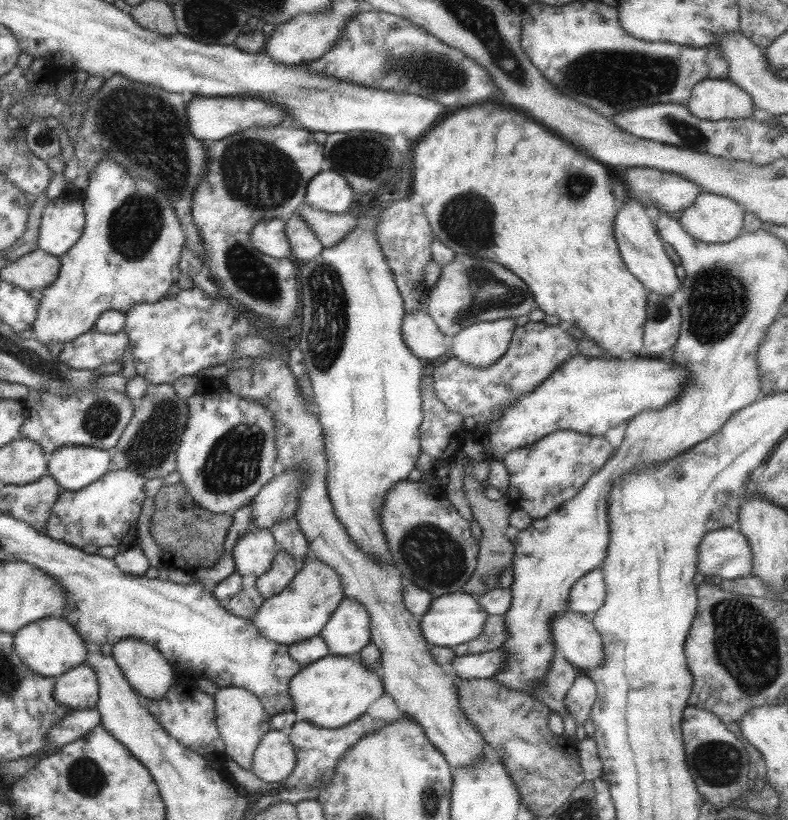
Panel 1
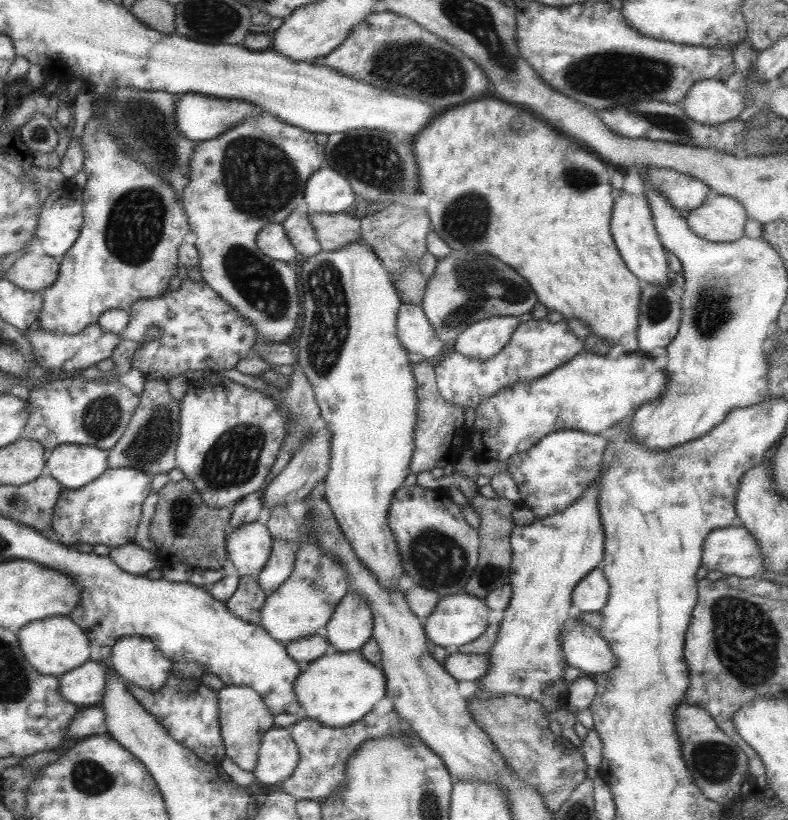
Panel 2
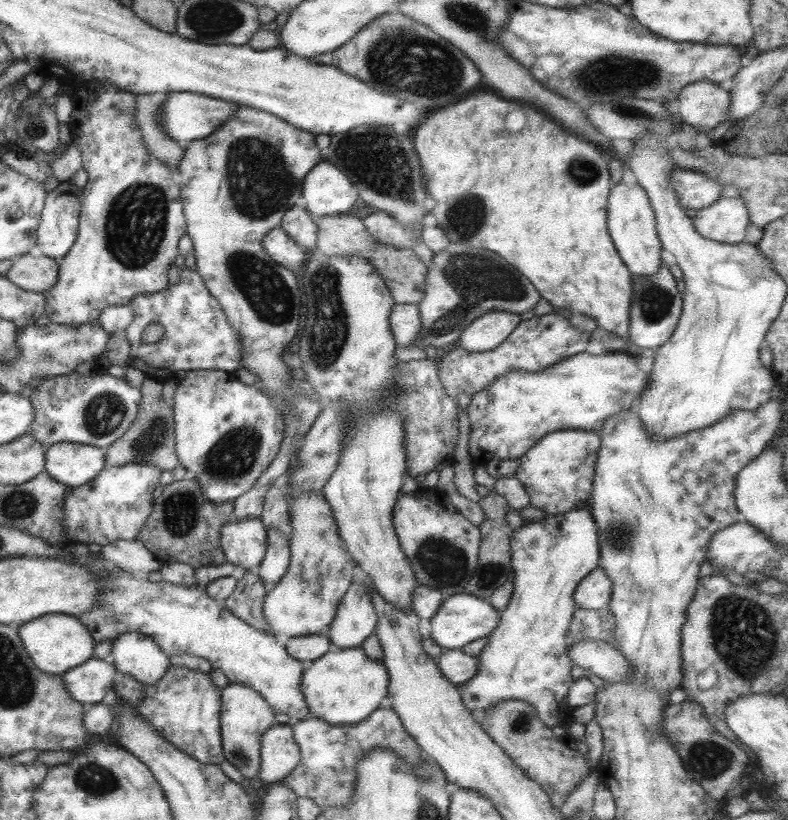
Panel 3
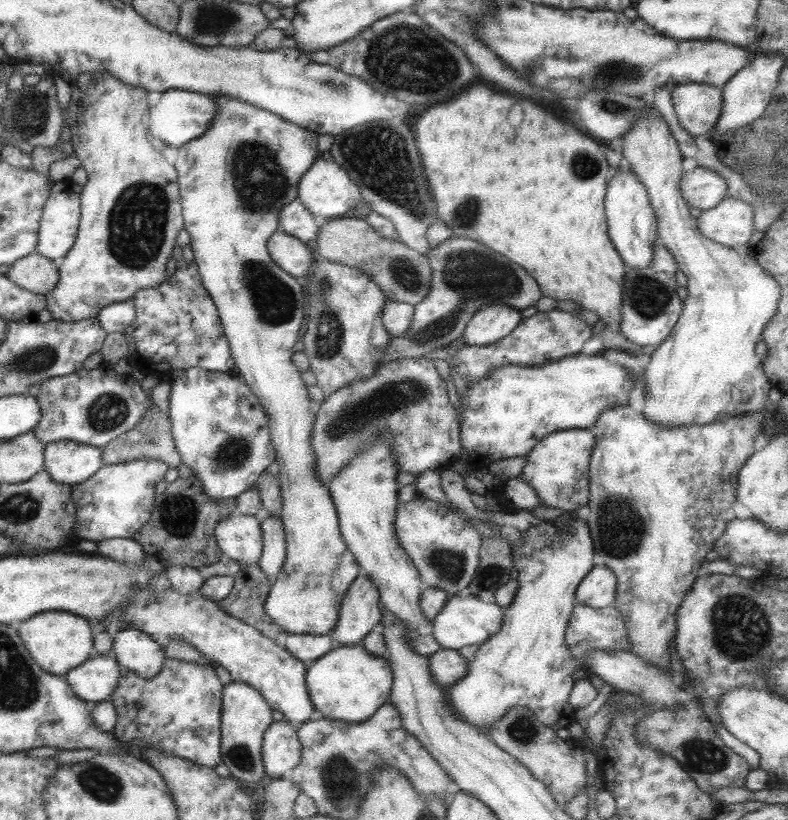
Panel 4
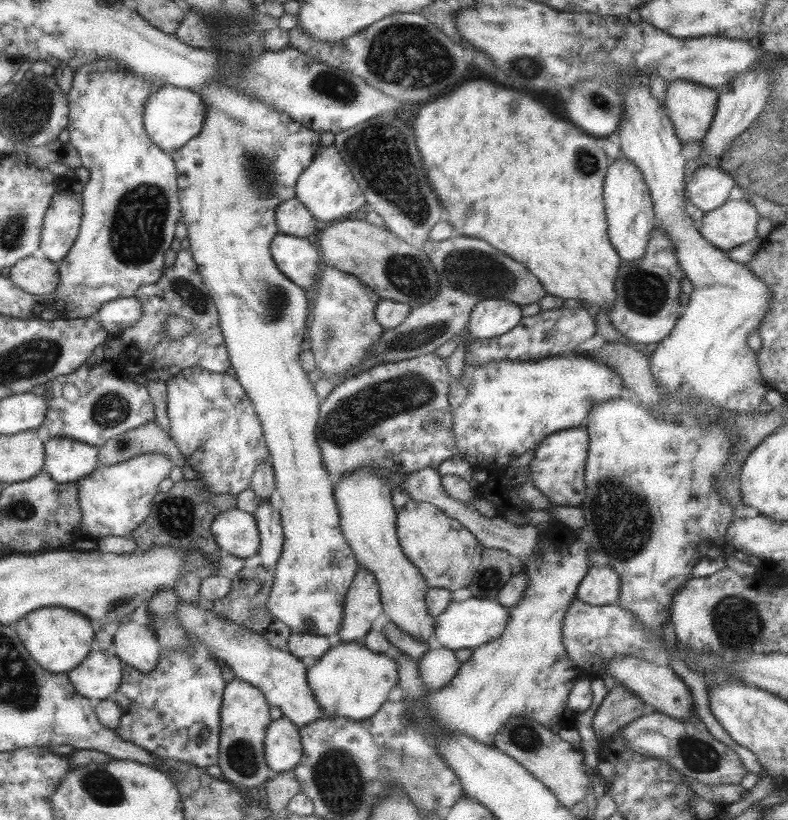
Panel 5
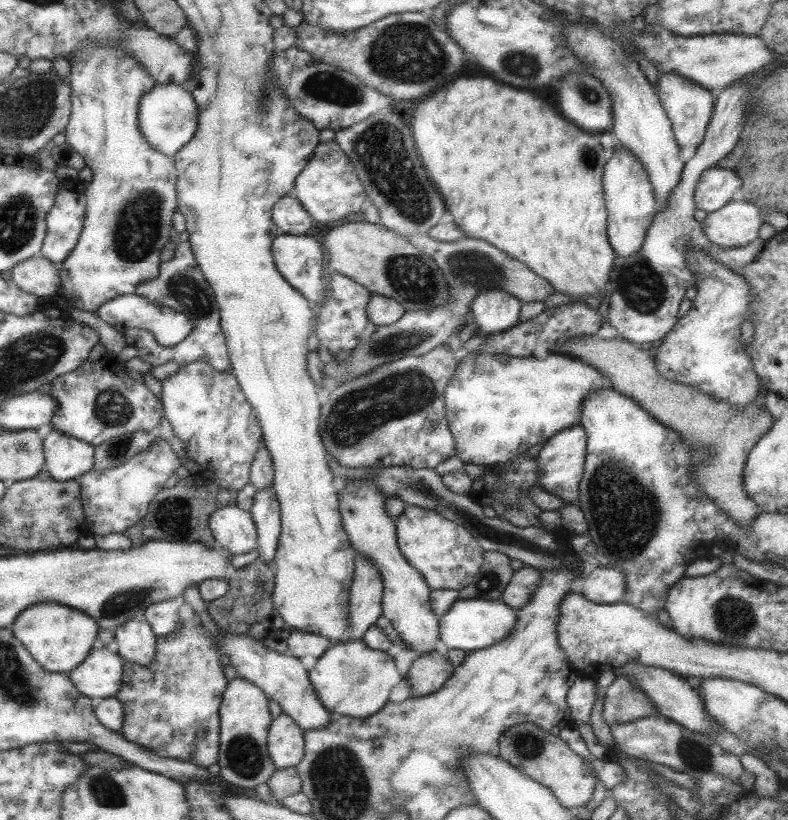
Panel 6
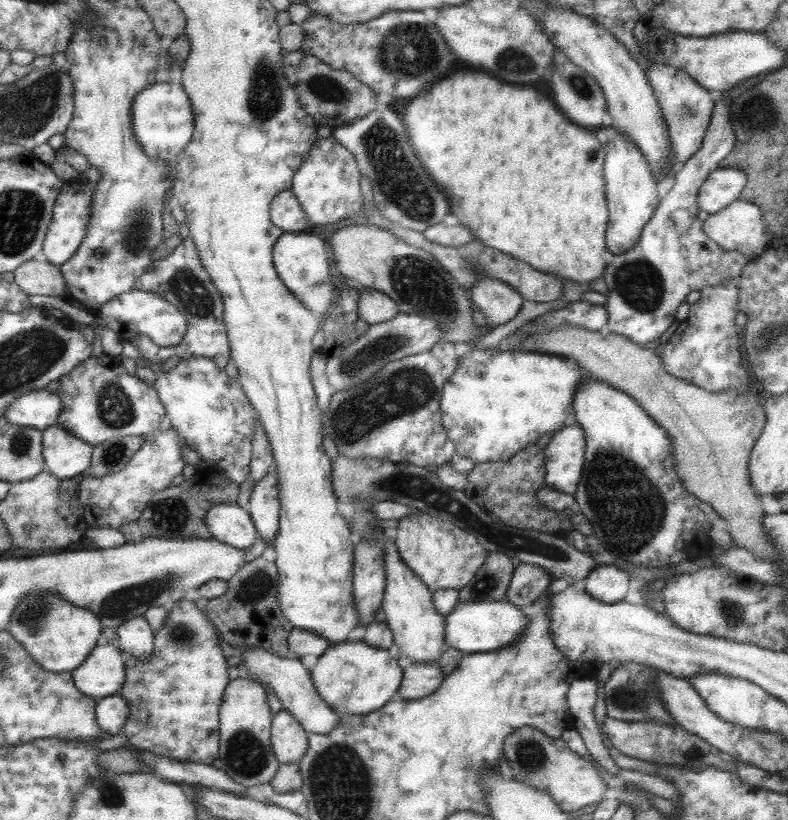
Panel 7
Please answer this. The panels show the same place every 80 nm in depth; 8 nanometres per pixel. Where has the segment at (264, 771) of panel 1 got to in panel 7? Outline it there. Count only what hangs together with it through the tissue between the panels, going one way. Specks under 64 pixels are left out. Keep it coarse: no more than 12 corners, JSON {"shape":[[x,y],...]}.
{"shape":[[279,710],[270,723],[270,749],[278,764],[298,763],[308,734]]}

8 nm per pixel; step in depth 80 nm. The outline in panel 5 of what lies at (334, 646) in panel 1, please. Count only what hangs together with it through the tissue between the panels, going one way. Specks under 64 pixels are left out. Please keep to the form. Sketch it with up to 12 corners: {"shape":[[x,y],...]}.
{"shape":[[357,568],[338,636],[358,642],[383,610],[373,575]]}

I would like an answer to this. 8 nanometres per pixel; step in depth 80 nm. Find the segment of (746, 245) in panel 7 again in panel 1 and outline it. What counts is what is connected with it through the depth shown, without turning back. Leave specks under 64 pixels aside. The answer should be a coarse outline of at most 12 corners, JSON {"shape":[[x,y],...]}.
{"shape":[[699,191],[676,219],[691,239],[725,243],[742,207]]}

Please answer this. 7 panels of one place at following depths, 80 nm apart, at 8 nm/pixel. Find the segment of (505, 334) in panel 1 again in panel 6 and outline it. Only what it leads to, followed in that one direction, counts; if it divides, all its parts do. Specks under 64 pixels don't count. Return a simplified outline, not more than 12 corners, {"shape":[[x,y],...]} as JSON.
{"shape":[[502,290],[475,295],[469,319],[485,335],[515,325],[521,302]]}

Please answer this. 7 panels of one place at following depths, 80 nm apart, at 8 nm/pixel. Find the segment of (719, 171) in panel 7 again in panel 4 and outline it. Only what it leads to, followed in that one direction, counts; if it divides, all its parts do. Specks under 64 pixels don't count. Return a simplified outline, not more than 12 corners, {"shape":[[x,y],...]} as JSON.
{"shape":[[697,166],[680,176],[688,208],[713,208],[725,180]]}

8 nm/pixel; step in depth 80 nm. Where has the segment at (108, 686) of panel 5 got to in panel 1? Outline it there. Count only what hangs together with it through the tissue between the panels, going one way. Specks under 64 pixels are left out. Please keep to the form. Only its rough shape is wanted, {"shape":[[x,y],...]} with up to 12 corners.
{"shape":[[82,663],[54,677],[53,700],[94,709],[93,669]]}

